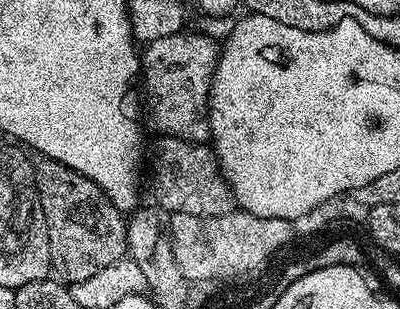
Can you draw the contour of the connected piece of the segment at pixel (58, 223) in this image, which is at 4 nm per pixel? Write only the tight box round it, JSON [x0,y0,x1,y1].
[34,159,128,283]

